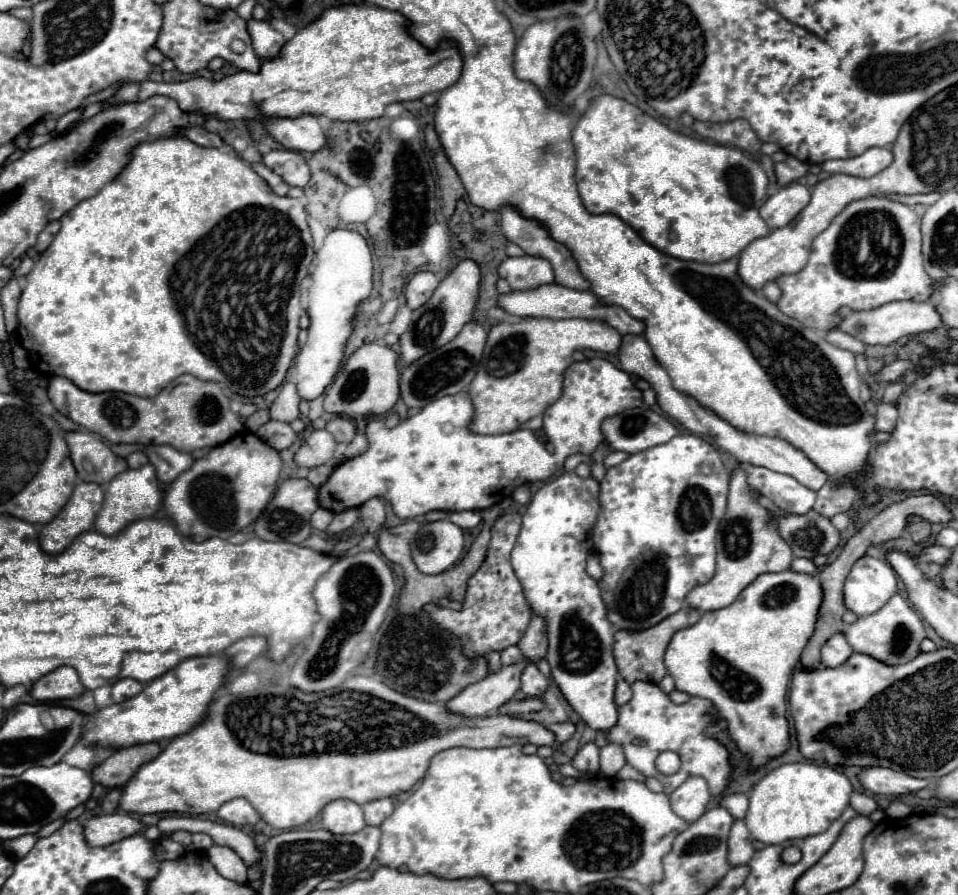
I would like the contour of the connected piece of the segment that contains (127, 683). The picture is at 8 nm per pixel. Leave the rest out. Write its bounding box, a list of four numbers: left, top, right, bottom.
[111,679,143,703]

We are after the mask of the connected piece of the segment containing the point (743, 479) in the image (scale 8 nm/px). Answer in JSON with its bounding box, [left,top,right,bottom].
[687,467,793,611]

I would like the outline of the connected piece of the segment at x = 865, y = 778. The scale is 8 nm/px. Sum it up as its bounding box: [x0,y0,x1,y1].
[859,767,931,797]

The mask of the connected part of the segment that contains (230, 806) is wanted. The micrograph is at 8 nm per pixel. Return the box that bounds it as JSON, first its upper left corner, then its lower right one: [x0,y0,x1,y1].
[217,799,259,827]

